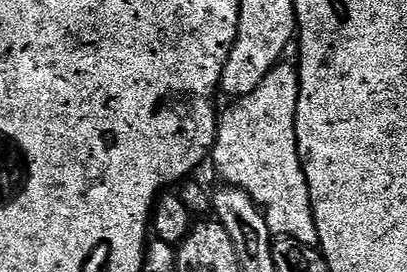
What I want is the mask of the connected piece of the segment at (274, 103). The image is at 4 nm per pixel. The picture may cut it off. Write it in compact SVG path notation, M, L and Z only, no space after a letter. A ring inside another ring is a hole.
M277 63L258 87L245 97L235 98L228 110L221 112L216 126L216 146L210 154L211 164L216 164L225 186L241 189L264 210L264 218L273 238L289 237L298 243L319 246L318 227L314 223L310 191L306 183L300 152L296 146L296 108L300 94L300 71L295 64Z

